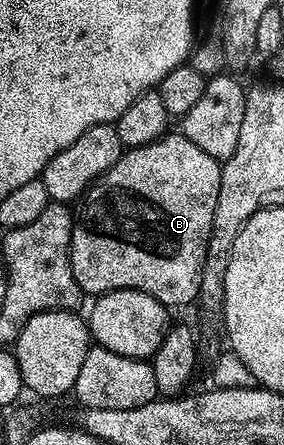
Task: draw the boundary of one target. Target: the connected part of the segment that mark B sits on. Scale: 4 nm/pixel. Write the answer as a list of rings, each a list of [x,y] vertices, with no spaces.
[[[183,132],[165,133],[163,138],[154,140],[145,146],[134,146],[125,149],[111,168],[93,185],[89,186],[79,203],[80,211],[77,209],[72,223],[72,271],[74,280],[79,284],[85,295],[99,296],[109,294],[111,290],[137,290],[146,292],[146,296],[154,296],[163,306],[175,308],[175,306],[188,306],[197,301],[200,296],[200,285],[202,284],[202,264],[206,264],[208,255],[208,241],[210,240],[210,228],[214,224],[214,207],[218,205],[218,188],[220,187],[221,163],[214,156],[202,152],[194,140],[190,140]]]

